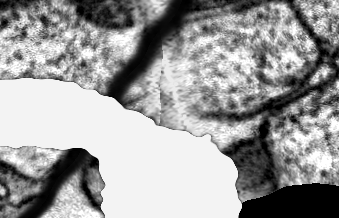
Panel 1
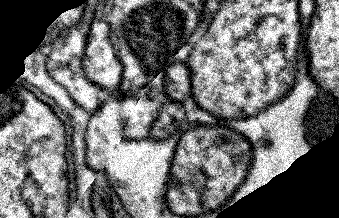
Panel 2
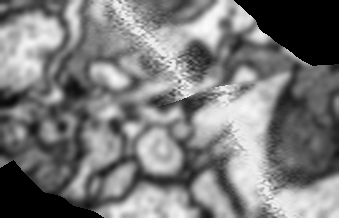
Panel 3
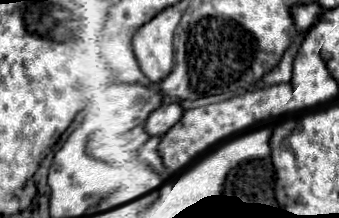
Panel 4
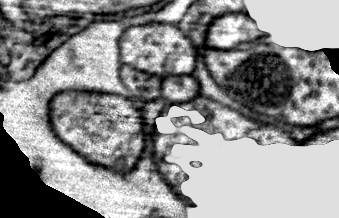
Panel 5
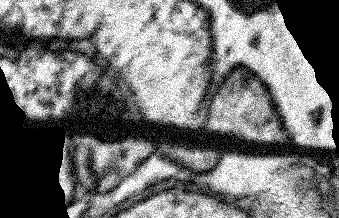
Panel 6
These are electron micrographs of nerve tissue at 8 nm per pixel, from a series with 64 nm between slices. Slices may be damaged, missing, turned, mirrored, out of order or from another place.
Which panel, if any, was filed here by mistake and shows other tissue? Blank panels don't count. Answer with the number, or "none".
3

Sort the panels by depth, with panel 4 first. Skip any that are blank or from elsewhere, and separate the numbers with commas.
4, 1, 2, 5, 6

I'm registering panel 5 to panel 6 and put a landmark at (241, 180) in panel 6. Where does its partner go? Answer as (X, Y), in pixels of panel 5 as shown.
(94, 39)

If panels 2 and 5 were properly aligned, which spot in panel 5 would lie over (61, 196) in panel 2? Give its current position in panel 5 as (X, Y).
(90, 4)

